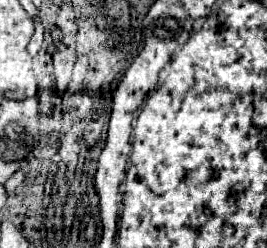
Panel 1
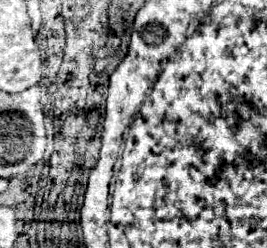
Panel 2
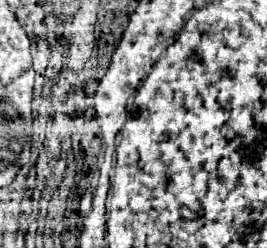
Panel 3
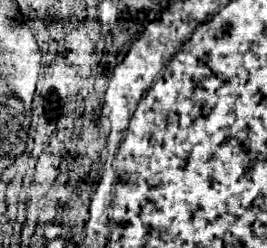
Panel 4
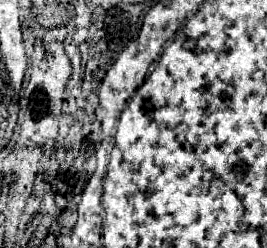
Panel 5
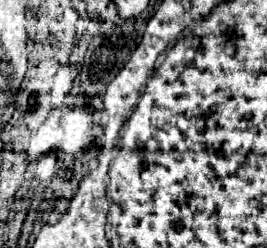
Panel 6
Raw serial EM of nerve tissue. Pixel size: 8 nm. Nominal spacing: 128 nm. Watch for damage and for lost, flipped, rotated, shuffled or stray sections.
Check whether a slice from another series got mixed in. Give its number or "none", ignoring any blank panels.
none

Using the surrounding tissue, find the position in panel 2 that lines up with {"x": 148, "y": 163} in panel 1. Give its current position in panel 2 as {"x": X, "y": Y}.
{"x": 147, "y": 166}

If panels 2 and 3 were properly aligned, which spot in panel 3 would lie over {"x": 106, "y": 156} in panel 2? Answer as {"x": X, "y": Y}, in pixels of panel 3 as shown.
{"x": 106, "y": 151}

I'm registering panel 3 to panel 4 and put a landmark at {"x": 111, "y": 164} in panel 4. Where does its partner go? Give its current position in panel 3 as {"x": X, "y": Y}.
{"x": 106, "y": 160}

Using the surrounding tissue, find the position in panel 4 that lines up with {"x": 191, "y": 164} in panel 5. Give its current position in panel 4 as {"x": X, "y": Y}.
{"x": 195, "y": 171}

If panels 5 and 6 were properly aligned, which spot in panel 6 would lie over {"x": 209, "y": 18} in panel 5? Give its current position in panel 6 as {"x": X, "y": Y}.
{"x": 221, "y": 18}

